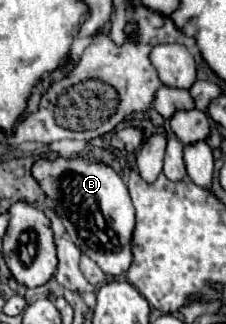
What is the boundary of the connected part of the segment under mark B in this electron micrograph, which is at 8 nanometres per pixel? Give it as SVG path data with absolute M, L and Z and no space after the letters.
M58 156L56 160L48 158L38 158L32 166L32 176L42 188L42 192L54 200L56 204L56 214L62 220L70 240L88 256L92 258L108 276L120 276L122 272L128 270L132 262L132 250L130 250L130 238L134 230L134 206L128 194L128 188L124 180L118 176L118 172L102 162L90 162L88 158L62 158Z

